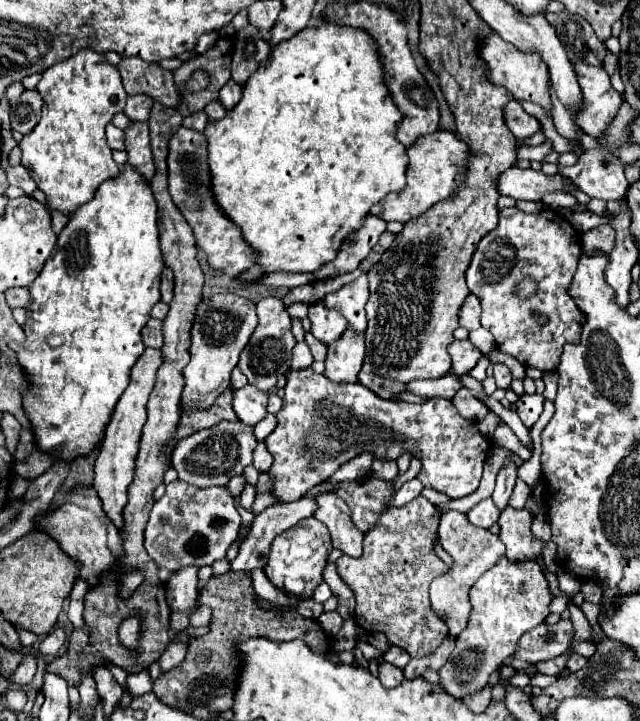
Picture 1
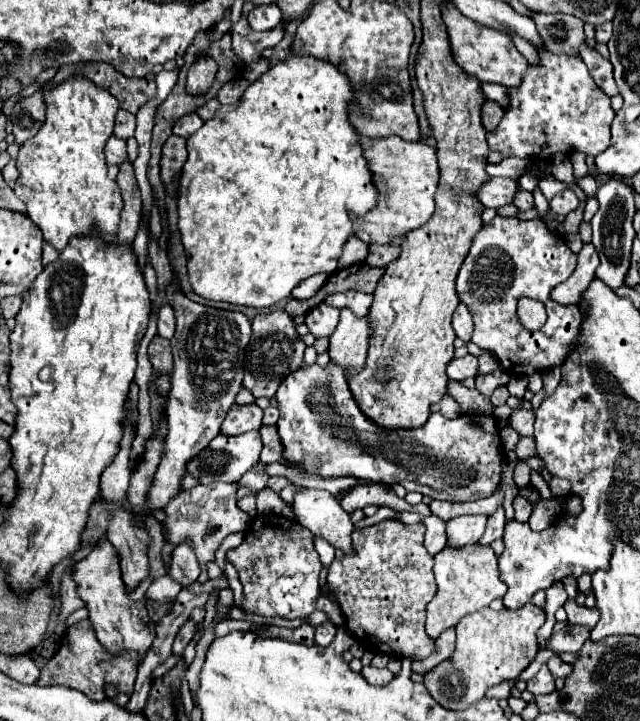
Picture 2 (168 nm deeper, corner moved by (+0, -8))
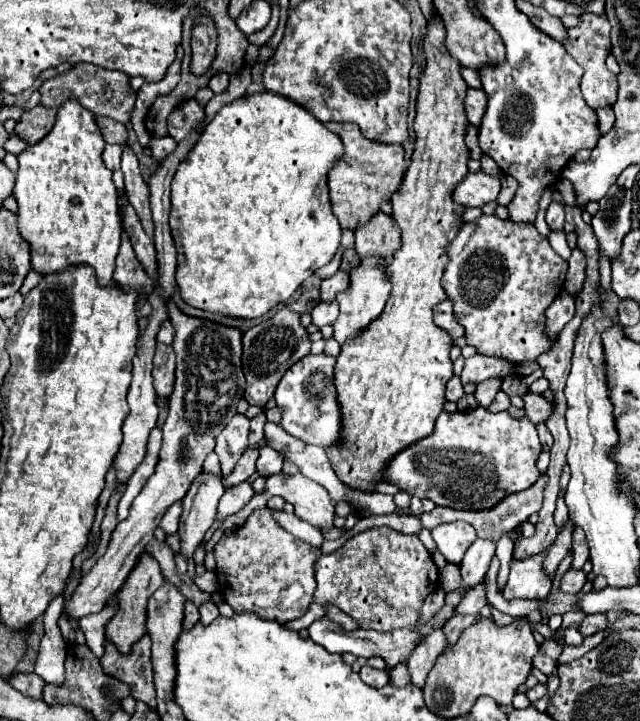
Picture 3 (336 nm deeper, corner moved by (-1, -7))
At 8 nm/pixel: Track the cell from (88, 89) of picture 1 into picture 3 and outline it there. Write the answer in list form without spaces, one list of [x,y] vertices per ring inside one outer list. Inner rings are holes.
[[[67,100],[63,106],[59,106],[57,110],[57,118],[55,118],[55,124],[51,128],[51,132],[39,140],[37,144],[31,144],[27,146],[17,158],[19,158],[19,172],[17,172],[17,182],[15,182],[15,190],[13,190],[13,196],[17,198],[17,204],[19,204],[19,232],[21,236],[31,244],[31,264],[37,272],[41,274],[51,274],[51,272],[61,272],[65,270],[69,264],[89,264],[95,268],[97,272],[97,280],[99,284],[109,284],[111,278],[113,278],[113,270],[115,270],[115,258],[117,258],[117,252],[119,252],[119,242],[121,242],[121,214],[119,214],[119,194],[117,194],[117,188],[113,184],[113,172],[103,164],[103,148],[105,148],[105,140],[103,140],[103,134],[99,132],[99,124],[95,124],[95,114],[93,112],[87,112],[87,108],[83,108],[77,100]]]

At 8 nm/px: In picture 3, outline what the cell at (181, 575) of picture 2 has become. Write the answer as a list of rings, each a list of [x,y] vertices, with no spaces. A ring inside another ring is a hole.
[[[199,474],[189,492],[183,498],[183,514],[179,520],[179,538],[181,538],[181,554],[189,560],[193,558],[199,542],[203,540],[205,532],[215,522],[217,502],[223,496],[225,488],[221,478]]]

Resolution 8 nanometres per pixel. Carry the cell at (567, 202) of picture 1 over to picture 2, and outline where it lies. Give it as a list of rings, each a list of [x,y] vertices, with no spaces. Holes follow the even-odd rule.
[[[518,185],[518,193],[516,193],[516,197],[514,197],[514,205],[518,207],[518,209],[532,209],[534,207],[534,199],[532,199],[532,193],[528,193],[528,191],[524,191],[520,185]]]

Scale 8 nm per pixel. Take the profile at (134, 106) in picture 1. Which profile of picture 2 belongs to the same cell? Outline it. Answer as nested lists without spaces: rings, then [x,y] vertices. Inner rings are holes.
[[[118,111],[116,113],[116,125],[114,125],[114,137],[118,139],[130,139],[134,135],[136,129],[136,117],[132,113],[126,111]]]

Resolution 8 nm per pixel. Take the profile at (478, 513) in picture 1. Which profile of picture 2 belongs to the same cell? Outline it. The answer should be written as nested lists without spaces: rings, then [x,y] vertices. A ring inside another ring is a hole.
[[[462,515],[454,521],[448,521],[446,523],[446,545],[452,549],[474,545],[486,529],[486,519],[488,517]]]

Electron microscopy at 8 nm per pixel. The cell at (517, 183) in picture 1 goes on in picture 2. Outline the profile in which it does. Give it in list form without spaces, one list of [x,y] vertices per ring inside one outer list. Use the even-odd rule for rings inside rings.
[[[492,177],[476,191],[476,197],[478,197],[478,201],[482,201],[484,207],[496,209],[496,207],[512,203],[514,193],[516,193],[516,181],[514,179]]]

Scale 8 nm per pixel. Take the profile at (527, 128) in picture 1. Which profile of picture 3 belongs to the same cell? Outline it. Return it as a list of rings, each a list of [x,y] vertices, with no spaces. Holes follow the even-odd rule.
[[[469,88],[467,98],[465,98],[465,110],[467,110],[469,122],[473,126],[479,126],[483,120],[483,112],[487,110],[487,94],[483,90]]]

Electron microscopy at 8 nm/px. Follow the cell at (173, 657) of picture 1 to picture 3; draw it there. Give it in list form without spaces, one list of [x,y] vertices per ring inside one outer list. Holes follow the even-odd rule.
[[[193,602],[185,604],[185,620],[183,620],[183,630],[191,630],[199,620],[199,612],[197,606]]]

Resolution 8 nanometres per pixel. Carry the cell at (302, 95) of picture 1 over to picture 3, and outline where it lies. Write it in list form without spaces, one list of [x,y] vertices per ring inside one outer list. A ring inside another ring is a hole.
[[[267,90],[255,92],[249,96],[241,96],[233,100],[231,104],[223,106],[215,118],[205,126],[201,132],[197,144],[187,154],[187,160],[179,164],[173,182],[171,182],[171,214],[169,214],[169,226],[171,234],[179,252],[179,264],[177,264],[177,284],[181,290],[181,298],[195,306],[209,310],[213,314],[229,314],[237,318],[259,318],[265,312],[269,312],[275,304],[285,302],[301,284],[307,280],[315,270],[329,264],[339,248],[341,242],[341,226],[339,220],[331,212],[329,202],[329,188],[327,188],[327,172],[343,158],[343,142],[339,136],[325,128],[321,120],[317,120],[307,108],[303,108],[299,102],[289,100],[279,94],[271,94]]]

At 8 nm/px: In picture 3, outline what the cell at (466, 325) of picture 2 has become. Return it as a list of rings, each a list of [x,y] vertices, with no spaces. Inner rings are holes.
[[[445,300],[445,302],[441,302],[441,304],[439,304],[439,308],[435,308],[435,312],[433,312],[433,320],[435,320],[435,324],[439,324],[439,328],[447,330],[447,332],[451,334],[451,338],[453,338],[453,340],[457,340],[457,338],[463,338],[463,336],[465,336],[463,326],[455,320],[451,300]]]

